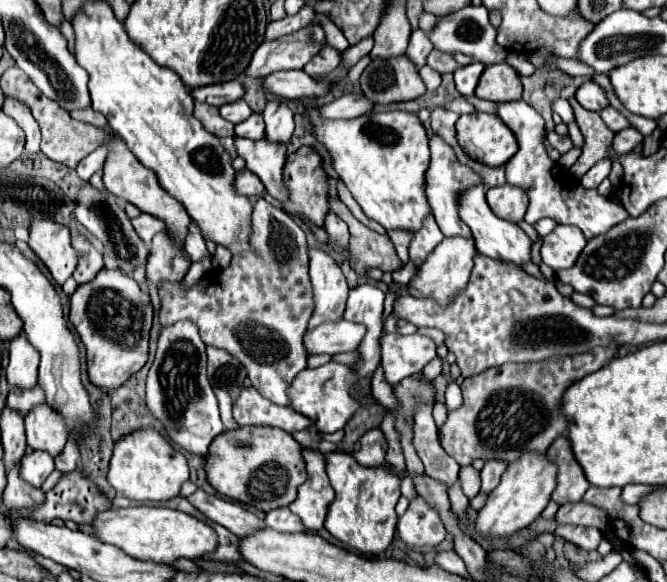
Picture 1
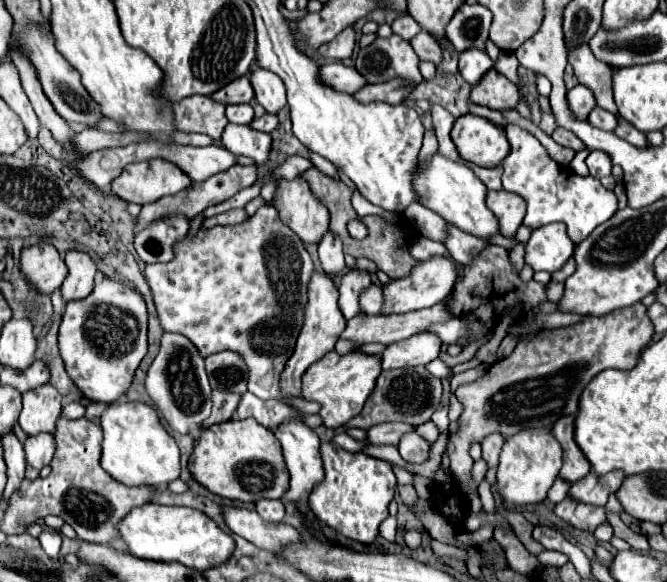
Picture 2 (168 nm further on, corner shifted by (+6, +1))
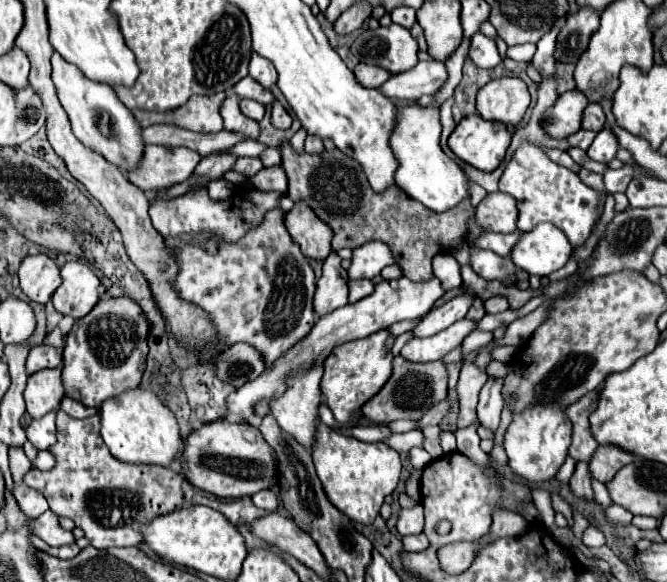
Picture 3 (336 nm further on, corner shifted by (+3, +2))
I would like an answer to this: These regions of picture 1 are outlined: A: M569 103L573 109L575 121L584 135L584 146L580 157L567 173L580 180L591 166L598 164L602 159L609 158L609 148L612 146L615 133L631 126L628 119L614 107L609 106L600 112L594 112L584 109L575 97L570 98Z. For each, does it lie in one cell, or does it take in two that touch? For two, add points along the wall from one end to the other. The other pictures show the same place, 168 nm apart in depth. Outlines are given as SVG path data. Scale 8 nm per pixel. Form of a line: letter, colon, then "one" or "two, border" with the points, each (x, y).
A: two, border (599, 112), (601, 120), (614, 134)

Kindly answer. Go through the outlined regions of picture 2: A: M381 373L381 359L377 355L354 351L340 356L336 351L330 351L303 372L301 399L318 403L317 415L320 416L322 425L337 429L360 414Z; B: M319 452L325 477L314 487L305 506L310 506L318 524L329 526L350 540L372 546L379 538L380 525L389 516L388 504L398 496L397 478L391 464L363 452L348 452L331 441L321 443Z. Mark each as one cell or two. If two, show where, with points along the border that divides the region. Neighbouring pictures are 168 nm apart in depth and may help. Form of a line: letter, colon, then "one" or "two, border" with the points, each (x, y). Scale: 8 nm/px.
A: one
B: one

